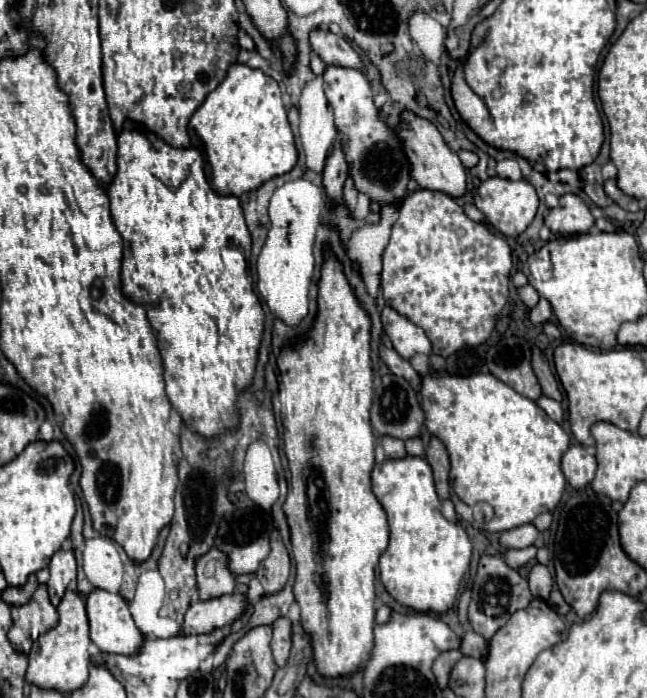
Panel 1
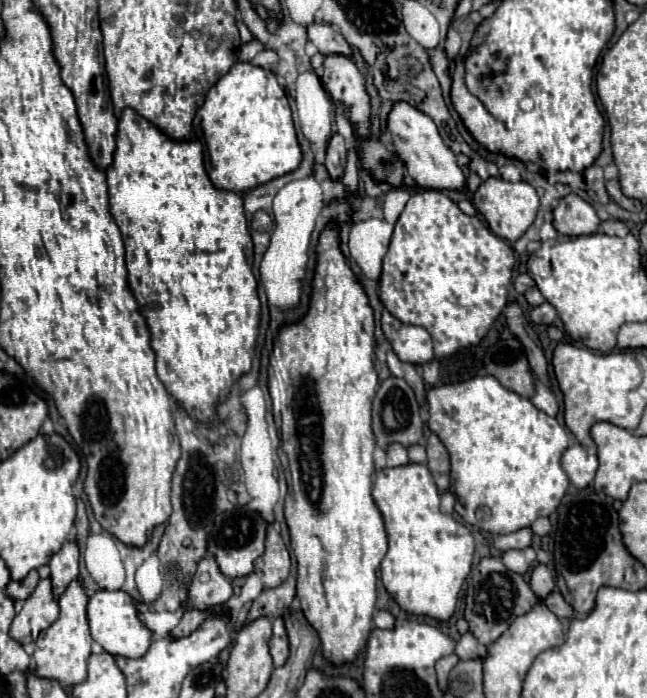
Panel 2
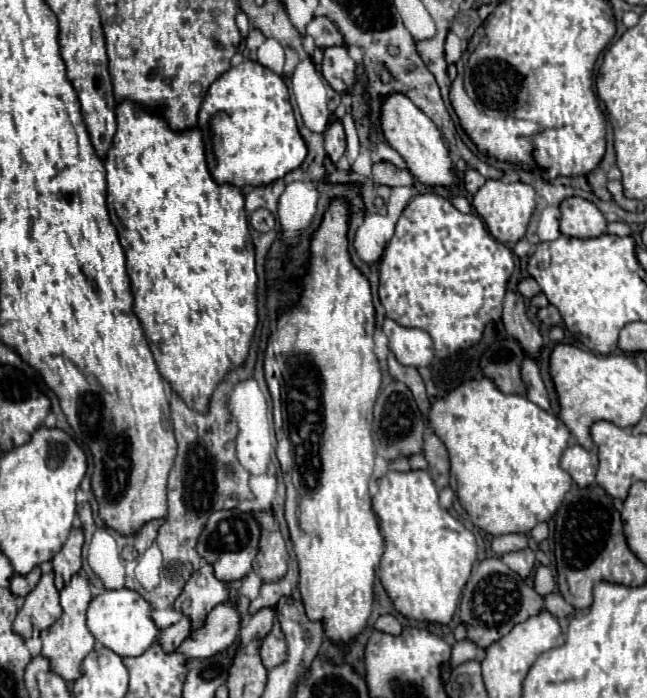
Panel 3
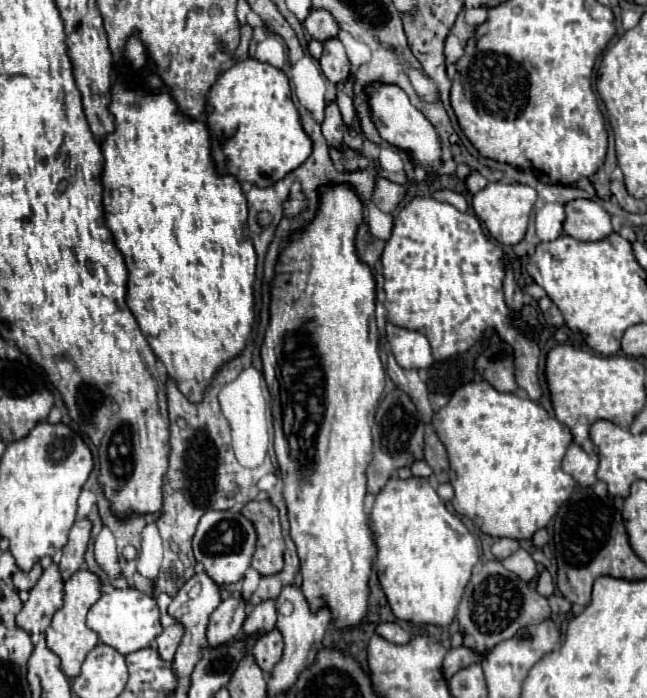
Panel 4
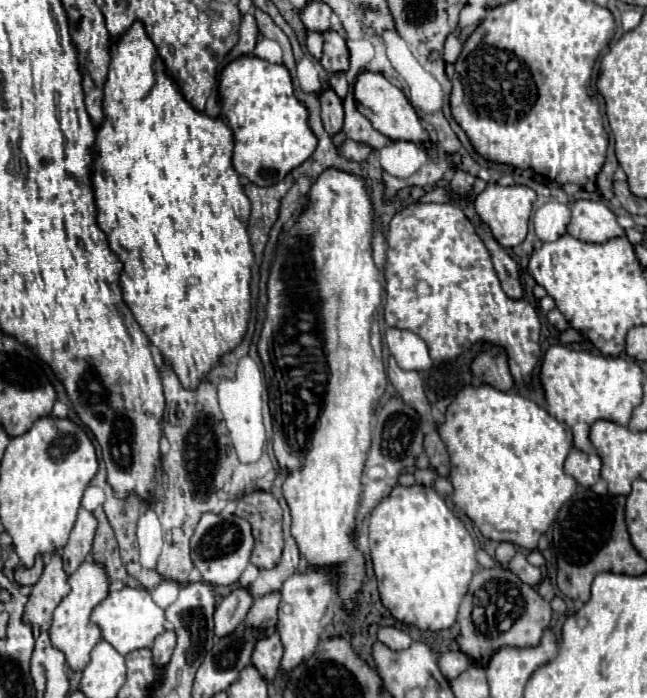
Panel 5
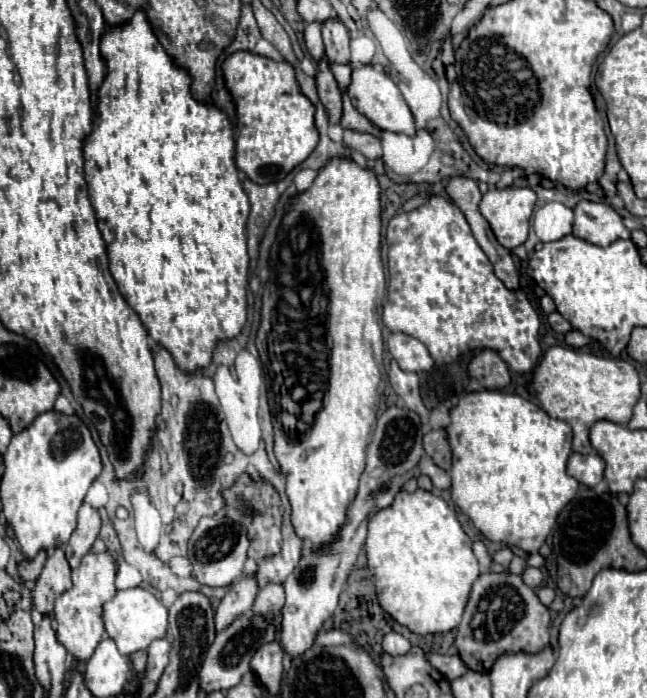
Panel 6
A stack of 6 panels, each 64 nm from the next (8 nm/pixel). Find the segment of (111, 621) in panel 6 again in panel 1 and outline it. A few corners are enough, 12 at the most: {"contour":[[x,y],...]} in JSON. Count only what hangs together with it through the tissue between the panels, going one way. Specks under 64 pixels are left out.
{"contour":[[120,594],[86,598],[90,640],[106,654],[136,654],[142,632]]}

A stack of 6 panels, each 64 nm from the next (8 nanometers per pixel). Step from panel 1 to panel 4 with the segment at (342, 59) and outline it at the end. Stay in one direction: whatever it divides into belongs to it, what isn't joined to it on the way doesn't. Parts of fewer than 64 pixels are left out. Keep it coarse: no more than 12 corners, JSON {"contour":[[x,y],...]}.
{"contour":[[312,10],[304,28],[318,42],[336,38],[336,20]]}

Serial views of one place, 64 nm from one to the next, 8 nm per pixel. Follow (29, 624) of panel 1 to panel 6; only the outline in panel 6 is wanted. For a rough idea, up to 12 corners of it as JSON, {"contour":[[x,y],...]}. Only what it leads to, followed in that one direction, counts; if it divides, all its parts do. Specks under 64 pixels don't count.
{"contour":[[64,550],[46,560],[32,608],[52,616],[56,598],[70,586]]}

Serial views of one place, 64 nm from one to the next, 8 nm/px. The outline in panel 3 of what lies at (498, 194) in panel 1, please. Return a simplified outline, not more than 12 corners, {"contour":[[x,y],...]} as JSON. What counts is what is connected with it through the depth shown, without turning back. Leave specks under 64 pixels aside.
{"contour":[[486,180],[472,206],[492,236],[512,246],[526,234],[536,192]]}

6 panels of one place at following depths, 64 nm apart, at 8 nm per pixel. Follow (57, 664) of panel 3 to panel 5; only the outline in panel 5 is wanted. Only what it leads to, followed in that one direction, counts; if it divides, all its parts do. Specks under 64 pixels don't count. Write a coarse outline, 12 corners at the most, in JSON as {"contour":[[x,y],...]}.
{"contour":[[88,558],[68,578],[50,642],[70,670],[88,664],[100,630],[88,622],[108,596],[102,566]]}

